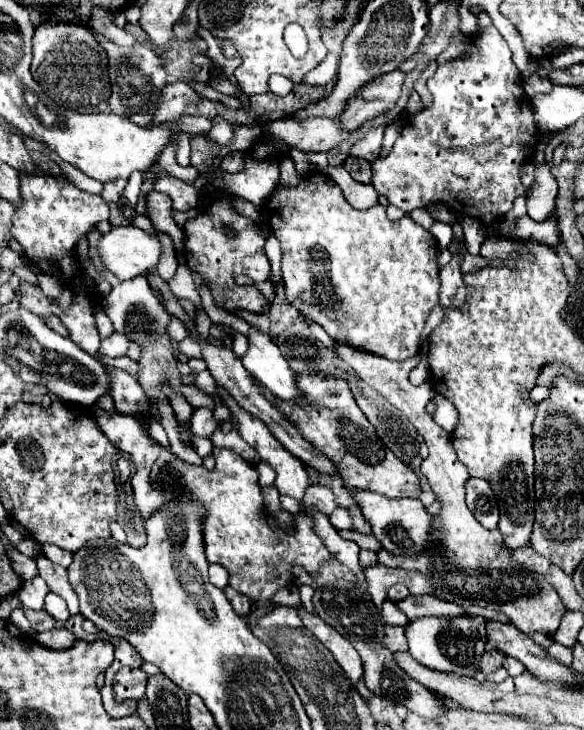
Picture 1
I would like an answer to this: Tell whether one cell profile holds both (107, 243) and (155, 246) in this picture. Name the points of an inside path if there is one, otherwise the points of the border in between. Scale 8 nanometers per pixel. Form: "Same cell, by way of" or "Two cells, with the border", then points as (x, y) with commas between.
Same cell, by way of (131, 244)

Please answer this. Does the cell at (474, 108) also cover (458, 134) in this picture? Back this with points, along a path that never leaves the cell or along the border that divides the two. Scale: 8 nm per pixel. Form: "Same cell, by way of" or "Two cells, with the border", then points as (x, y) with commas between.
Same cell, by way of (471, 123)

